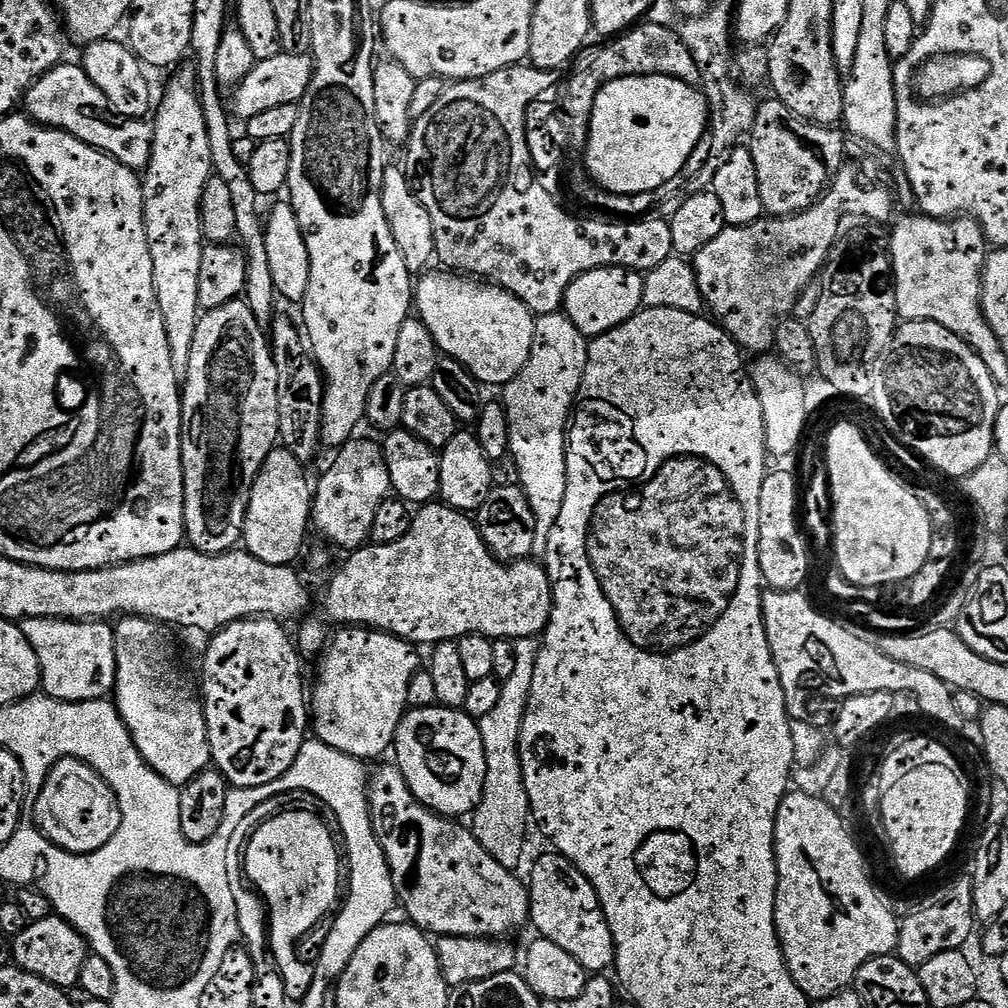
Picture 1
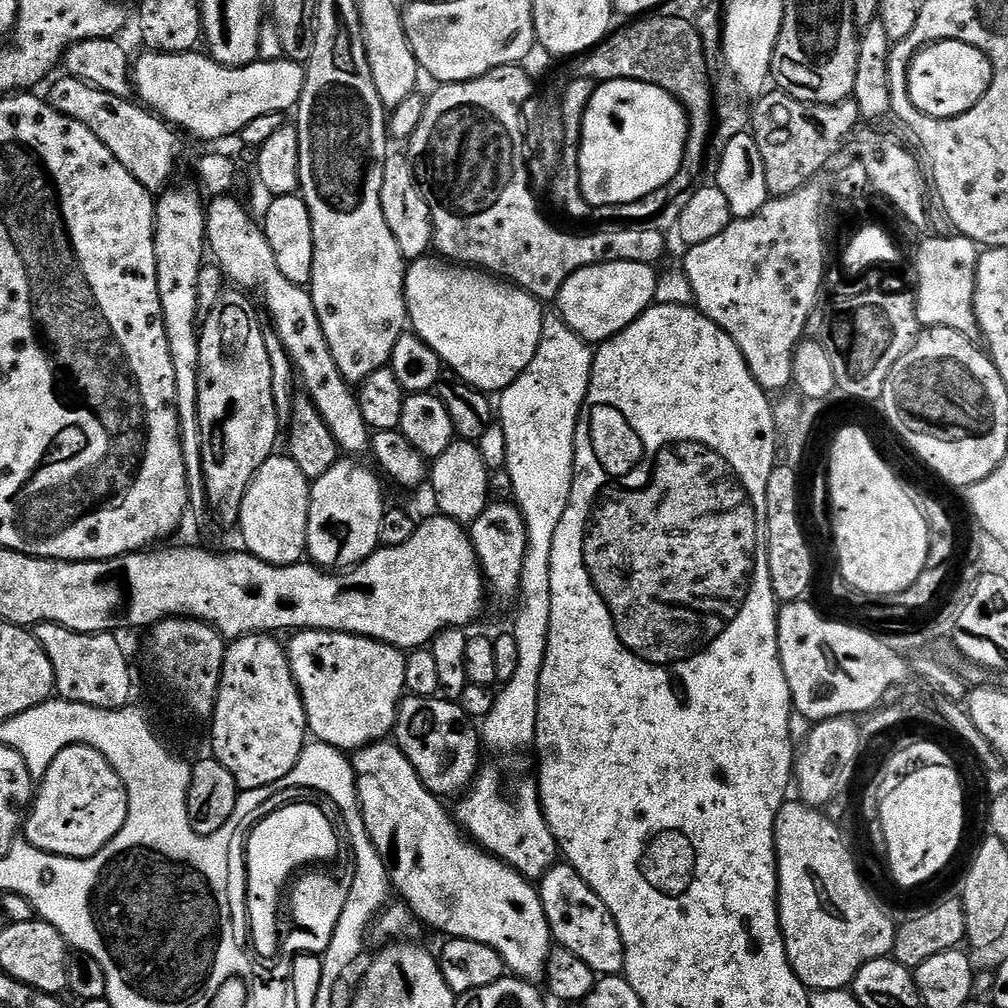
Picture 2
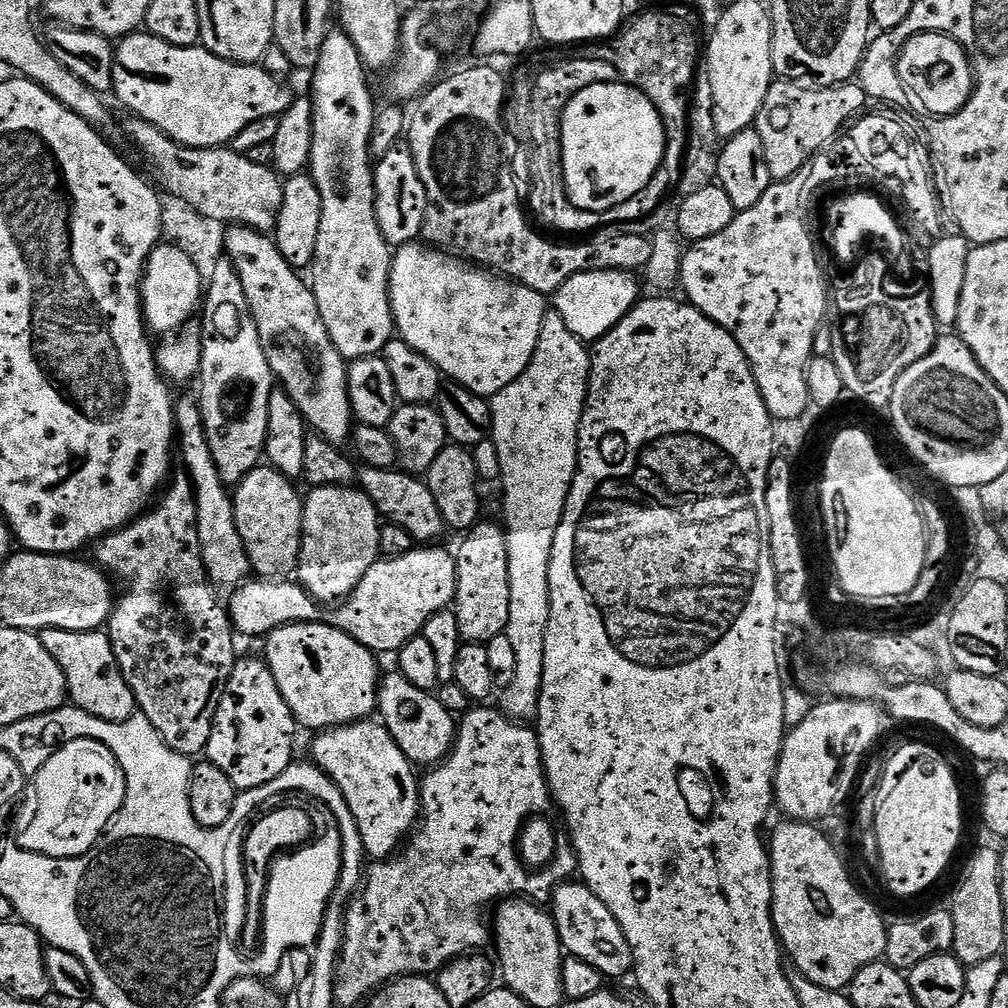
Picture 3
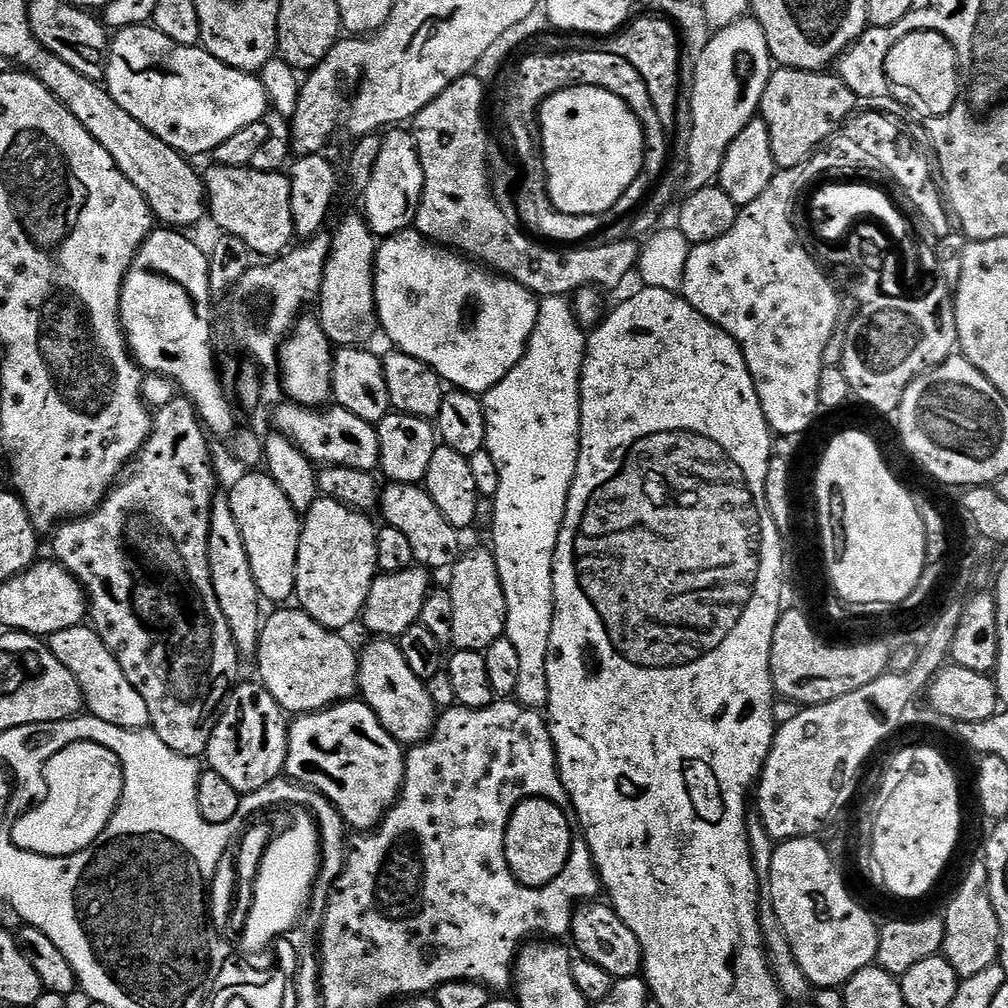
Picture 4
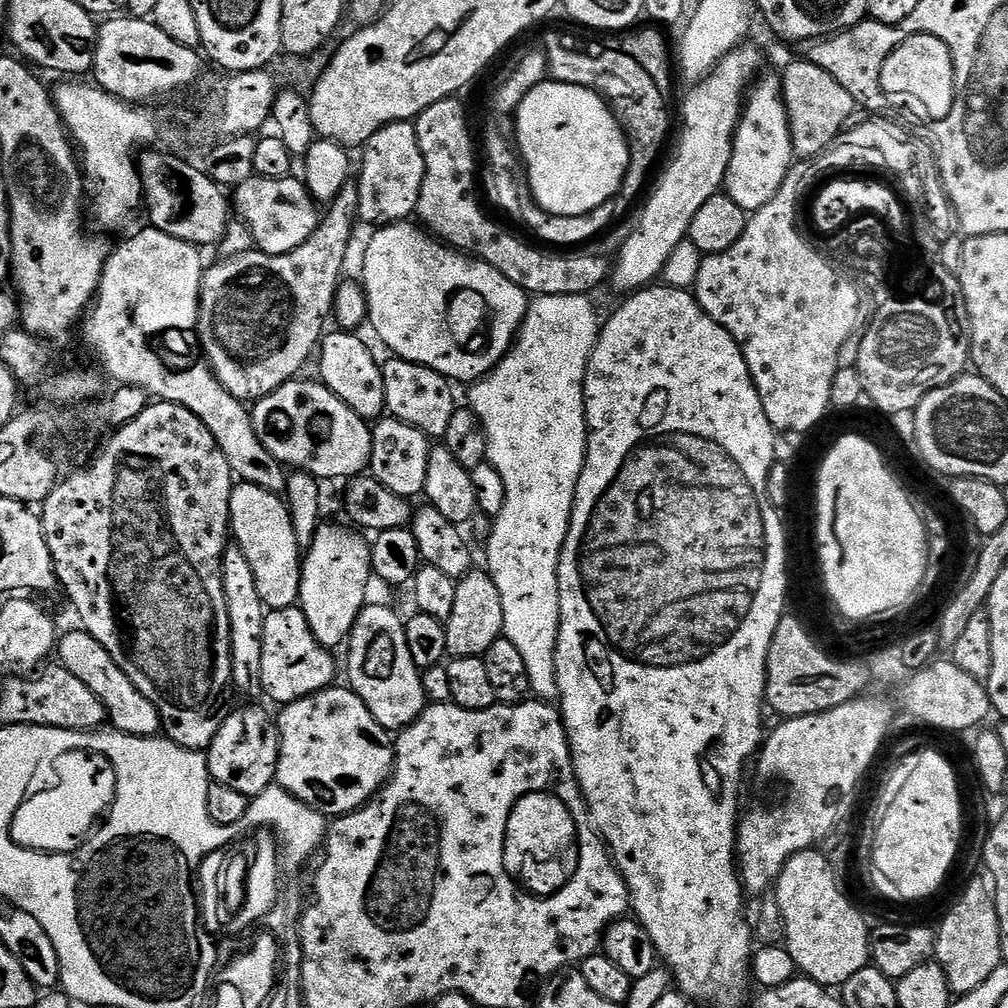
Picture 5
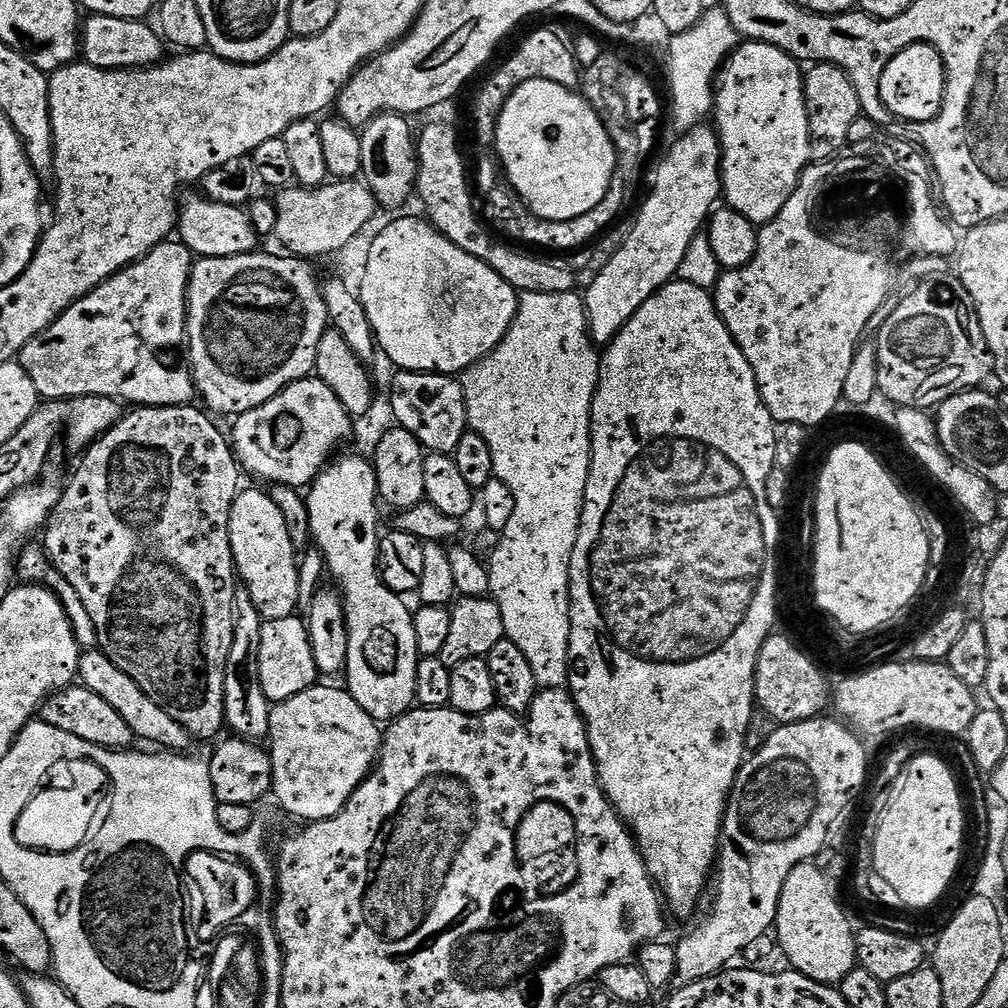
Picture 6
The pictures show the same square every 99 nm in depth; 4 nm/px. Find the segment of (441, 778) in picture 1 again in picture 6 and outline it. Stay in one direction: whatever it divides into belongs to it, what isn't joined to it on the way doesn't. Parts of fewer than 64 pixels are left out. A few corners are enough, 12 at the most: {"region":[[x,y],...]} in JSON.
{"region":[[348,456],[306,492],[342,593],[346,691],[377,722],[412,711],[412,612],[380,577],[376,469]]}

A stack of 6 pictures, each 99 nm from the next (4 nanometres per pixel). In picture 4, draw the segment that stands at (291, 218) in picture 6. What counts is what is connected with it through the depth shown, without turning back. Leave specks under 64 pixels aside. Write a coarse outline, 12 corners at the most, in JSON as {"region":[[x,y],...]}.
{"region":[[211,165],[210,220],[275,258],[294,240],[284,172]]}

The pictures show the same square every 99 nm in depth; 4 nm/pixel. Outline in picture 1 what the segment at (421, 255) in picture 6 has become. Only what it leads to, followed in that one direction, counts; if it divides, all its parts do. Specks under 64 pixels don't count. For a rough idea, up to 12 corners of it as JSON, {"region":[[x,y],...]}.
{"region":[[451,270],[414,284],[418,319],[485,386],[519,374],[536,317]]}

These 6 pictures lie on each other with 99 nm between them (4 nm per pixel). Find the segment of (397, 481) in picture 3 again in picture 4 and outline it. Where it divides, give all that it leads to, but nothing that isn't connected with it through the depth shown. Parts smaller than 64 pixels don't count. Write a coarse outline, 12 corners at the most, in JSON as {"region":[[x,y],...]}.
{"region":[[420,484],[383,485],[379,515],[425,570],[450,570],[461,533]]}

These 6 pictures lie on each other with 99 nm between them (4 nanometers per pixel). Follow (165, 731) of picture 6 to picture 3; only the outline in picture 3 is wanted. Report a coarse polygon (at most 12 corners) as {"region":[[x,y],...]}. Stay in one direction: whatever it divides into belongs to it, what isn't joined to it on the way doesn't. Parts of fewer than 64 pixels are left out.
{"region":[[107,631],[39,633],[68,700],[106,722],[137,715]]}

